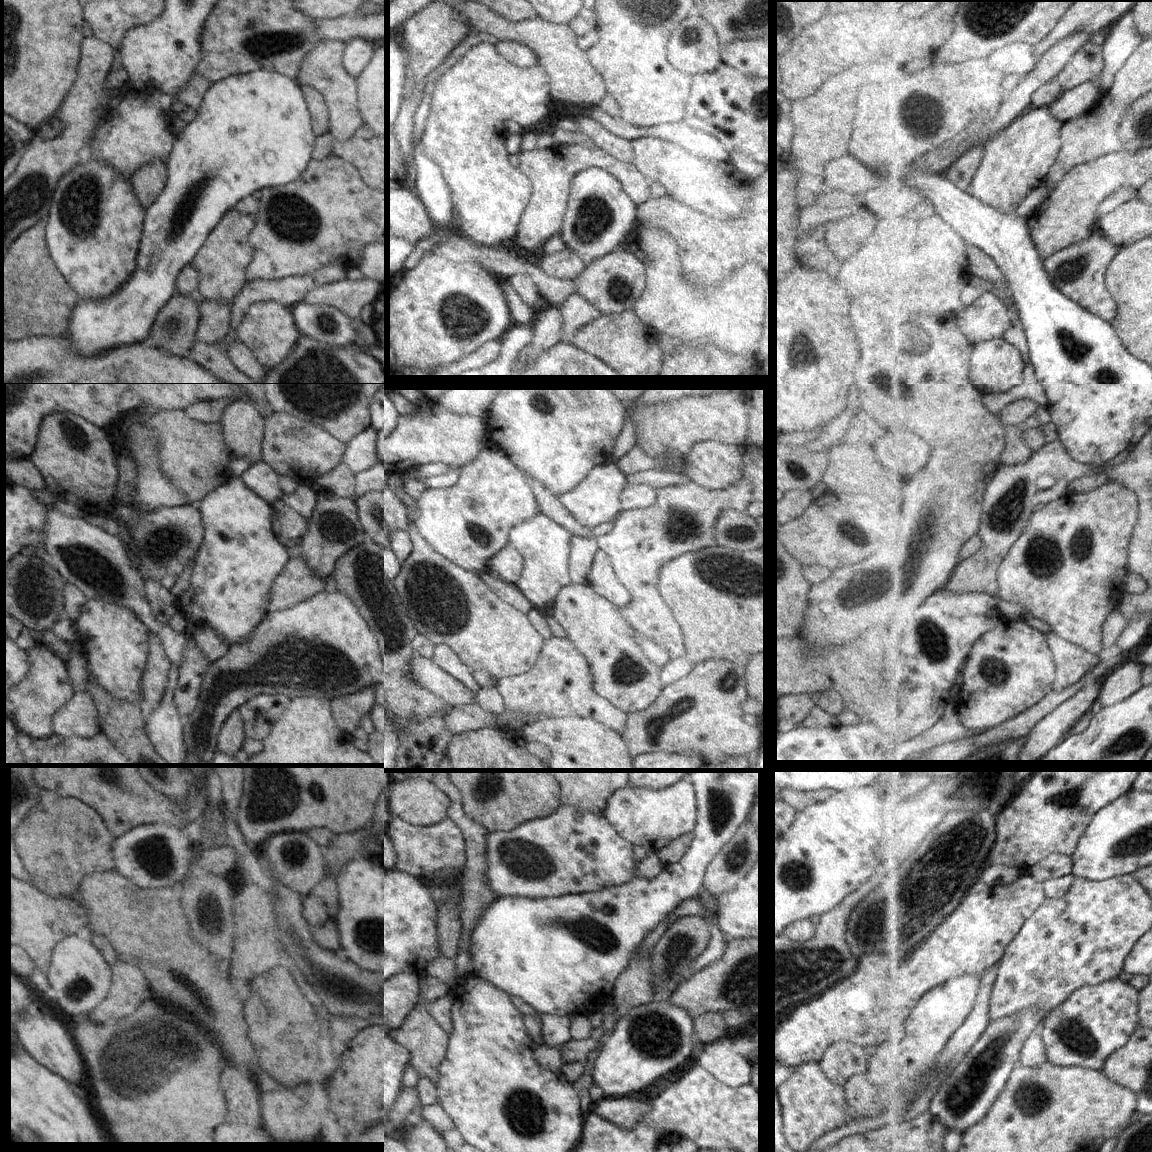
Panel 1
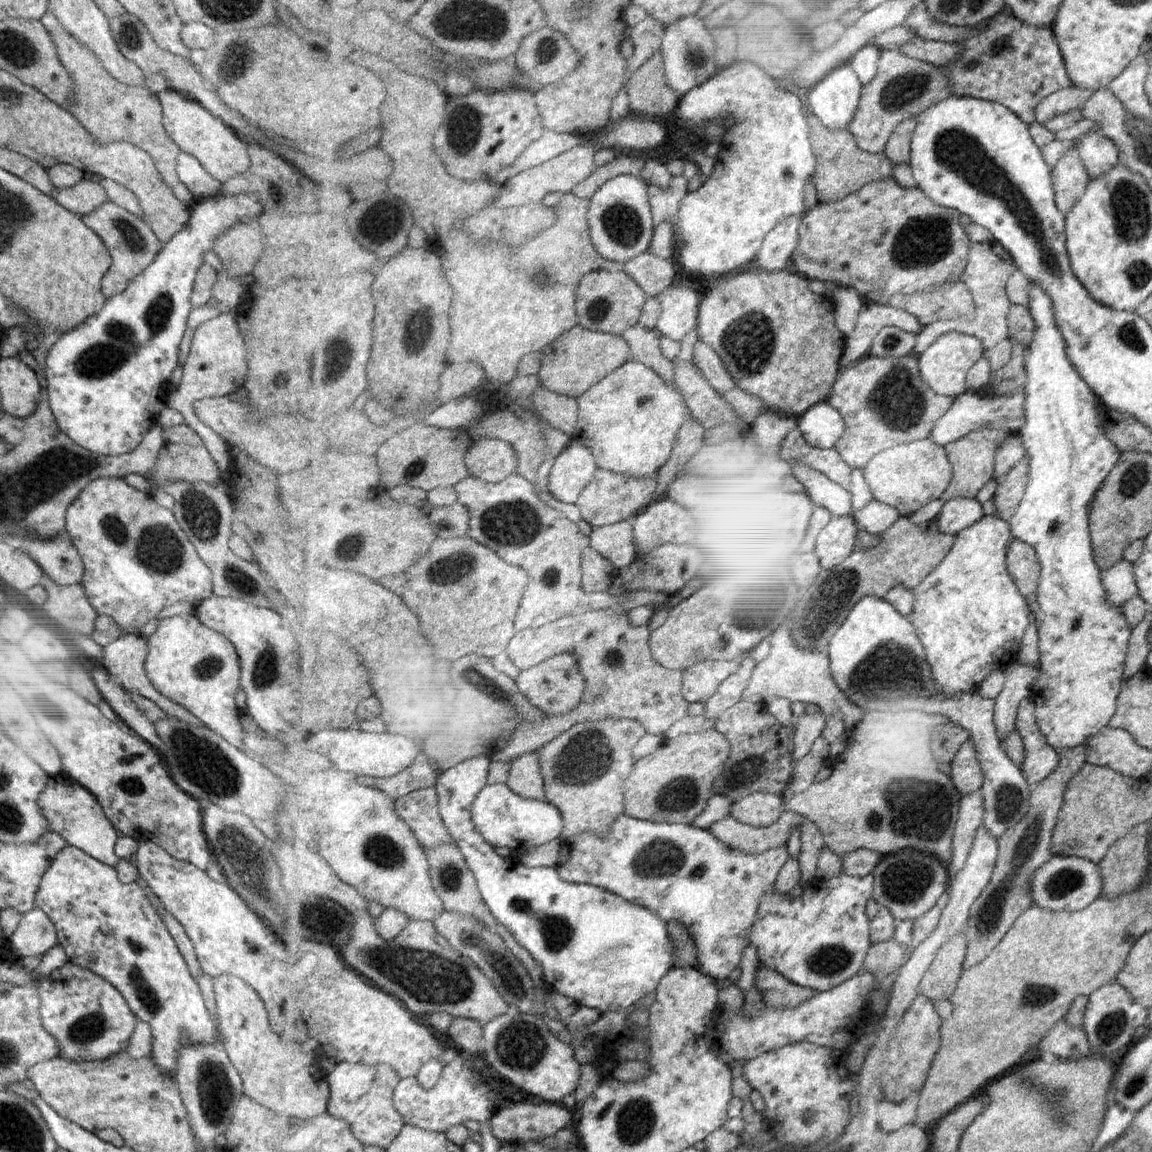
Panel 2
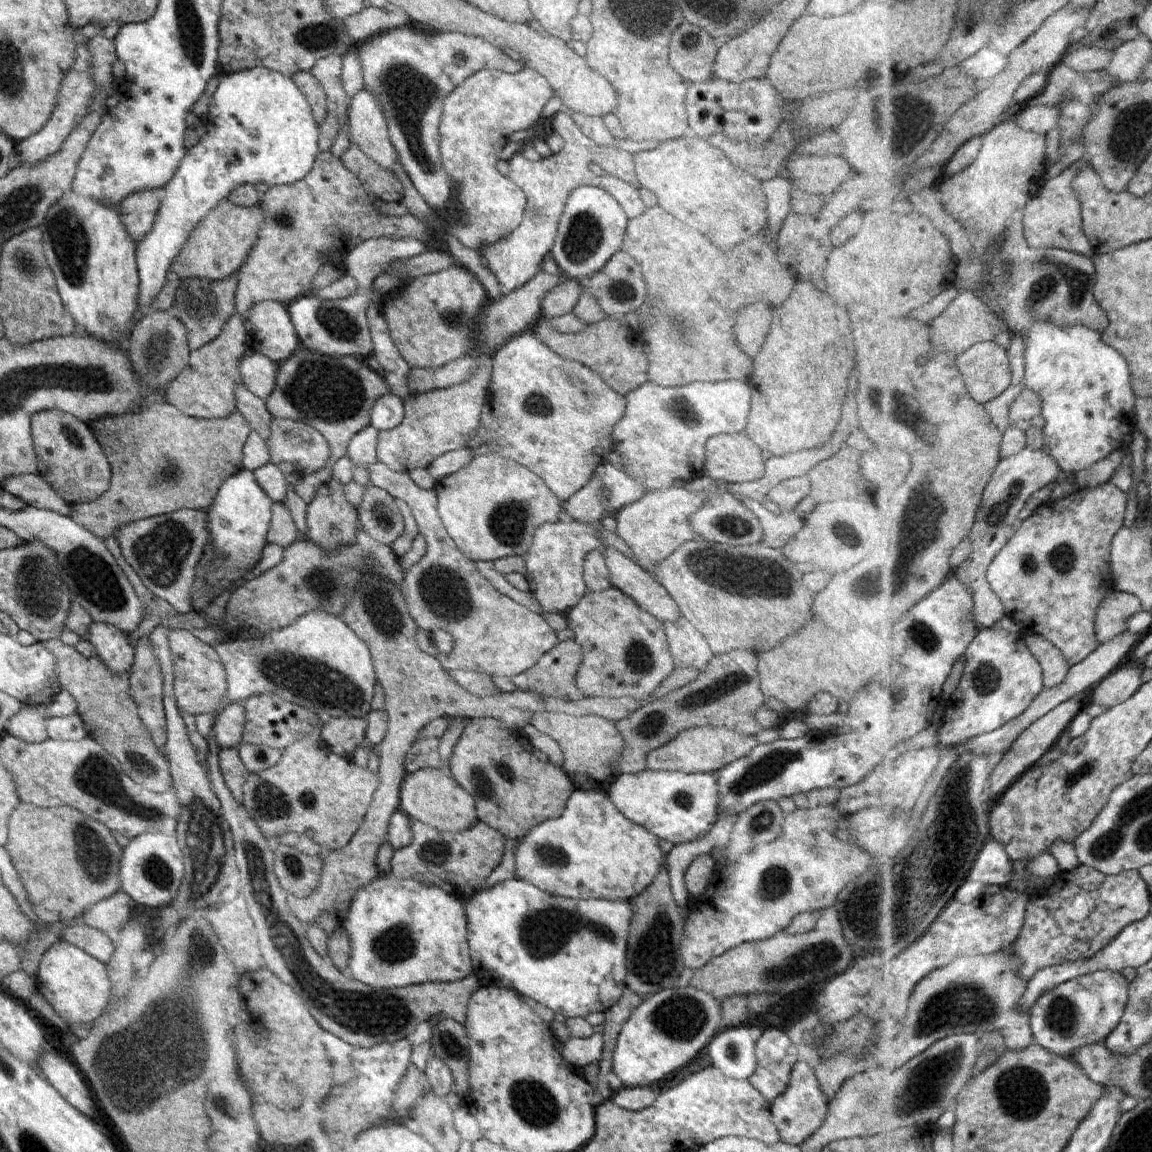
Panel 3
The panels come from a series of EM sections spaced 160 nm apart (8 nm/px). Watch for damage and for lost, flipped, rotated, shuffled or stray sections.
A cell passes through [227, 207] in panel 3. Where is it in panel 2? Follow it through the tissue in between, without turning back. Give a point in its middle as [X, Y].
[989, 265]

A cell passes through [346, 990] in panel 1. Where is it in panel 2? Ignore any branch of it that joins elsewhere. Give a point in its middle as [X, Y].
[776, 992]

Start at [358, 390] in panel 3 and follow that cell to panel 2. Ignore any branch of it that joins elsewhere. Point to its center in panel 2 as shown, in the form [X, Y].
[883, 403]

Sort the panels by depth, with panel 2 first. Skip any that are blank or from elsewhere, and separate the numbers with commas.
2, 1, 3

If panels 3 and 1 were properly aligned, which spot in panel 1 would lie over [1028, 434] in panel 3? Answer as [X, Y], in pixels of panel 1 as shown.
[1037, 426]

